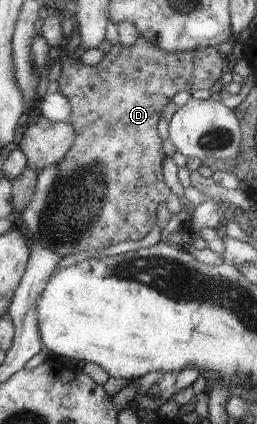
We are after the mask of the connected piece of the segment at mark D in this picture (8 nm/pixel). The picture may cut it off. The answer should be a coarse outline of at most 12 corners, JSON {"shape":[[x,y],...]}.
{"shape":[[144,36],[62,60],[76,144],[40,222],[62,259],[158,230],[162,114],[232,71]]}

